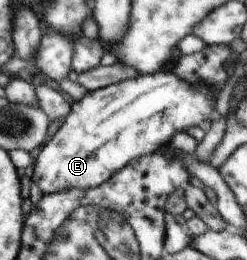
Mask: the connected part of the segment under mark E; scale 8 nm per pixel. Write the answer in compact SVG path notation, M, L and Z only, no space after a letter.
M169 68L89 92L73 103L69 115L34 159L32 182L42 195L99 187L133 159L159 152L175 133L195 126L207 129L215 103L213 91L205 83L189 85Z

